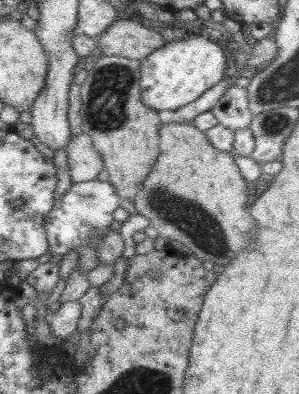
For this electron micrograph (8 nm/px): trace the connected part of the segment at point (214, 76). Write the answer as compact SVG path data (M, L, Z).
M188 34L183 39L166 42L140 60L142 101L154 111L176 111L197 100L205 91L223 80L226 70L223 43L201 35Z

